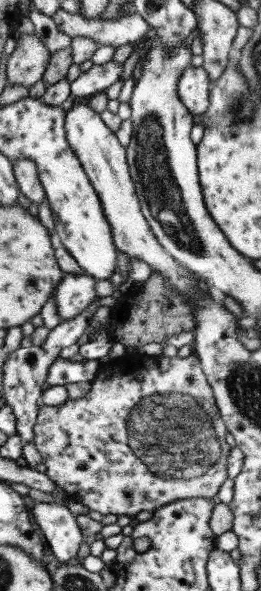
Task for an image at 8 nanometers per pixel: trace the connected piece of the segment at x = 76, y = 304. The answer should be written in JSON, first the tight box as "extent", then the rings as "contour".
{"extent":[57,273,99,321],"contour":[[[66,273],[57,287],[57,312],[63,321],[75,319],[84,313],[98,297],[96,285],[99,279],[86,273]]]}

